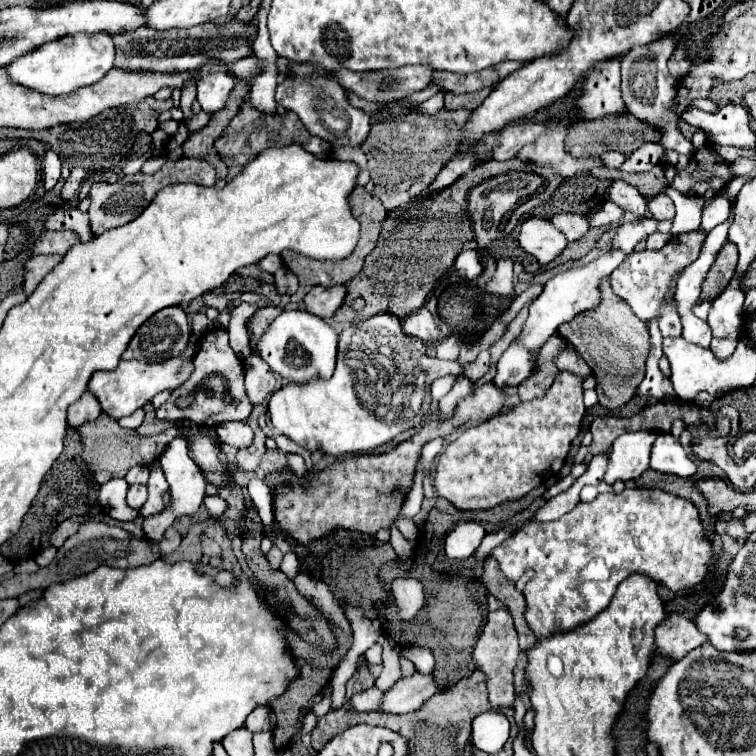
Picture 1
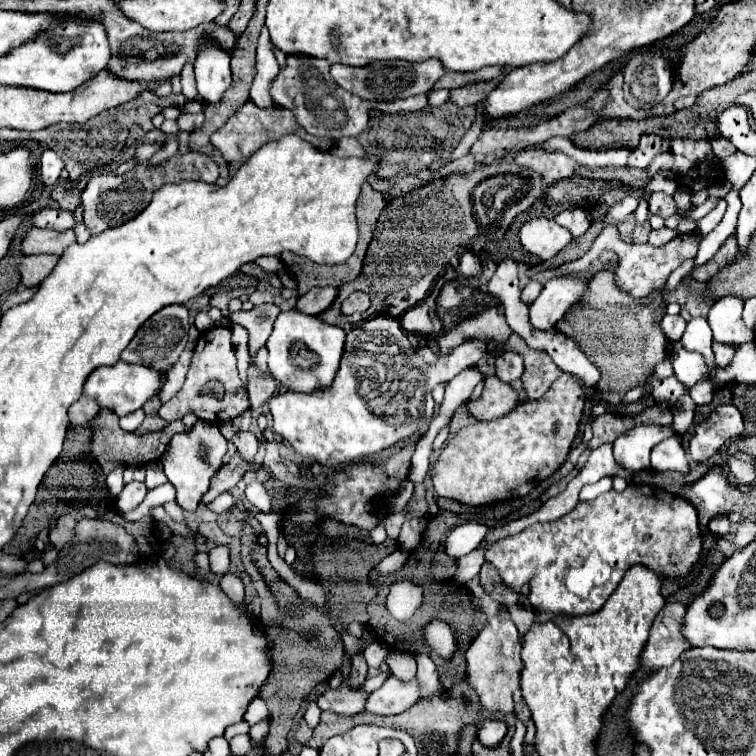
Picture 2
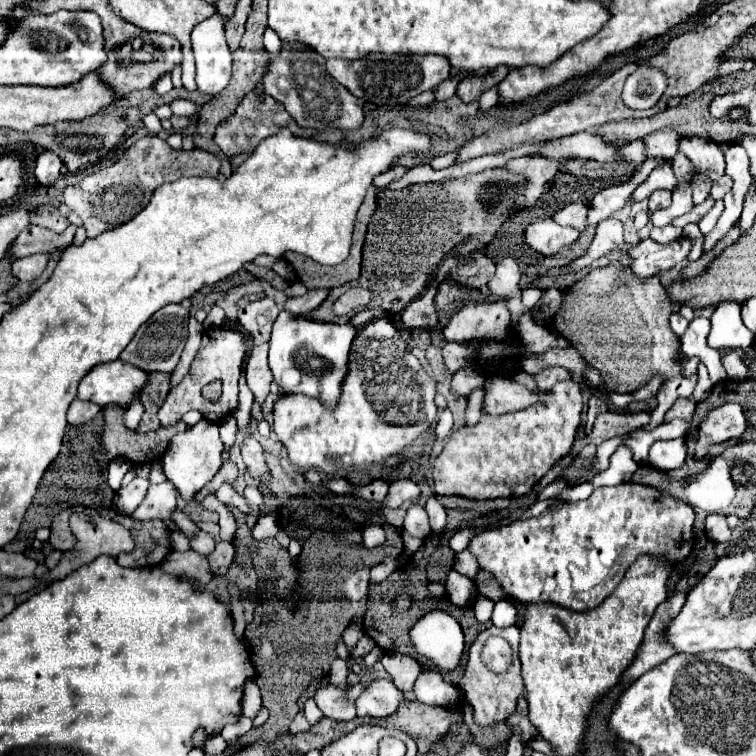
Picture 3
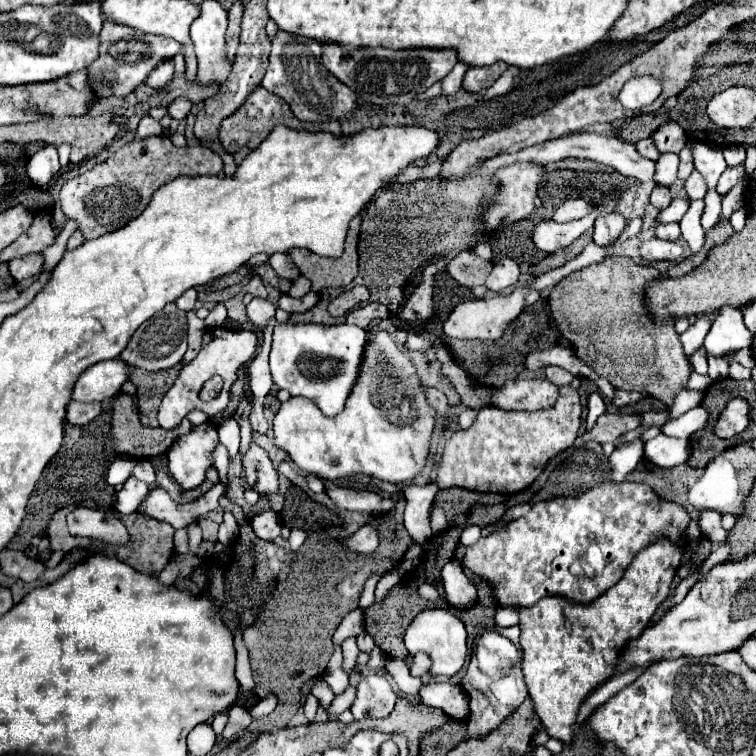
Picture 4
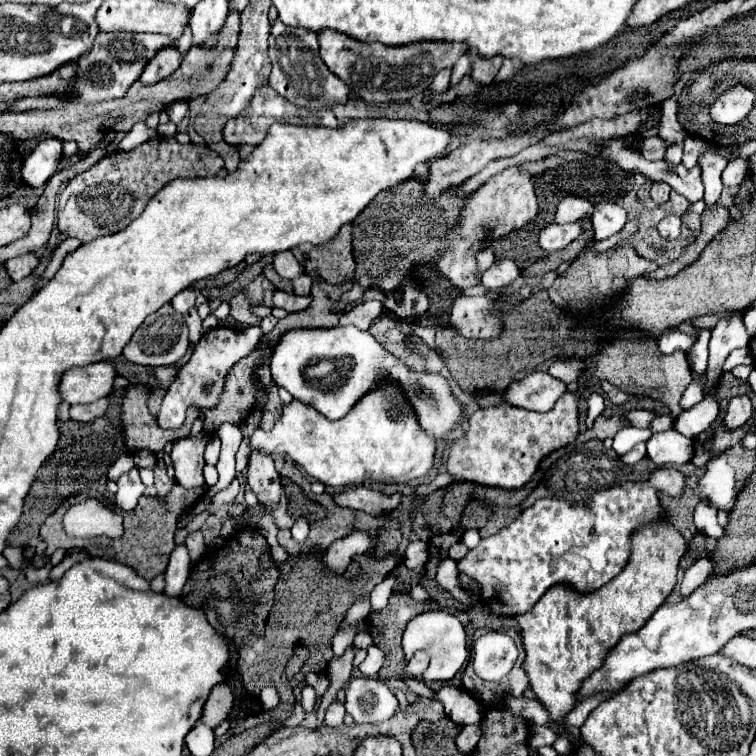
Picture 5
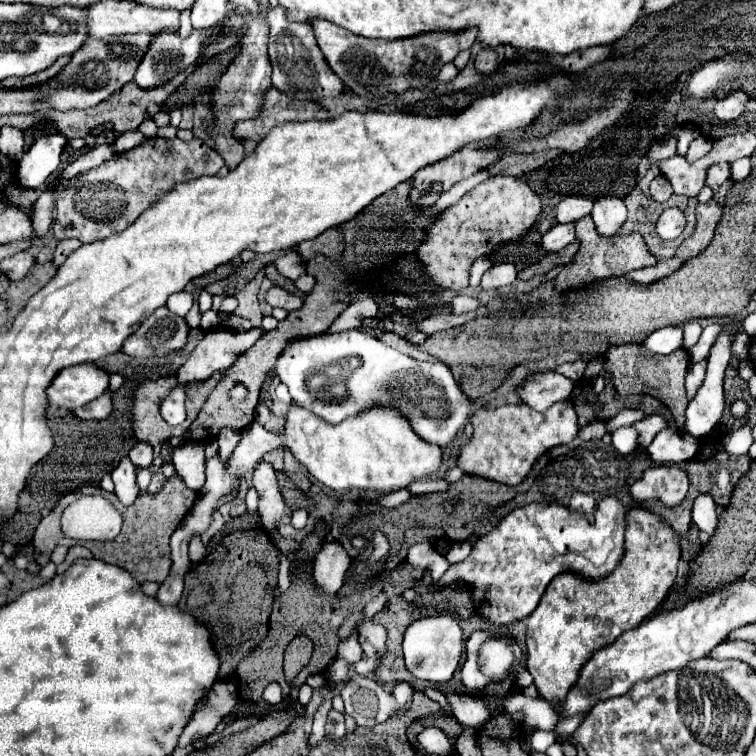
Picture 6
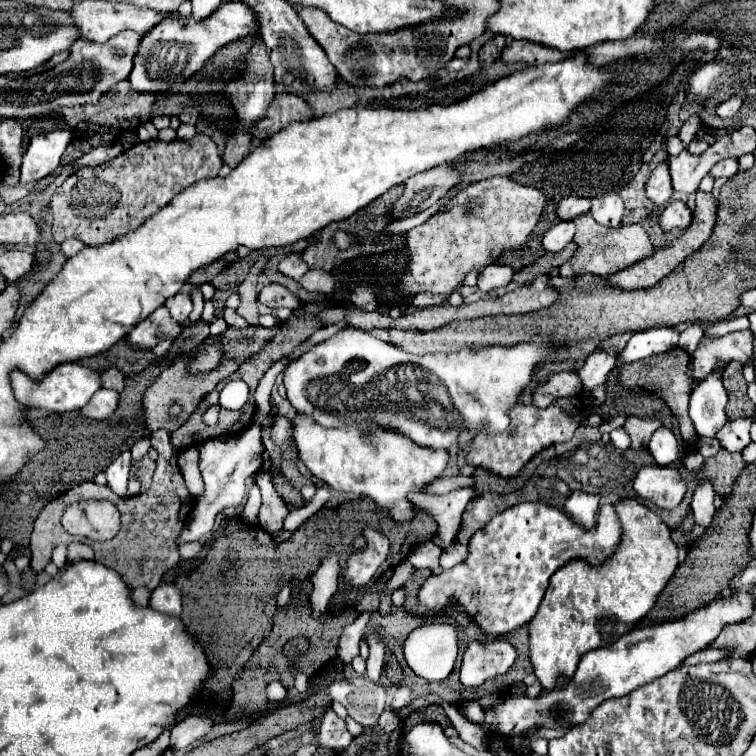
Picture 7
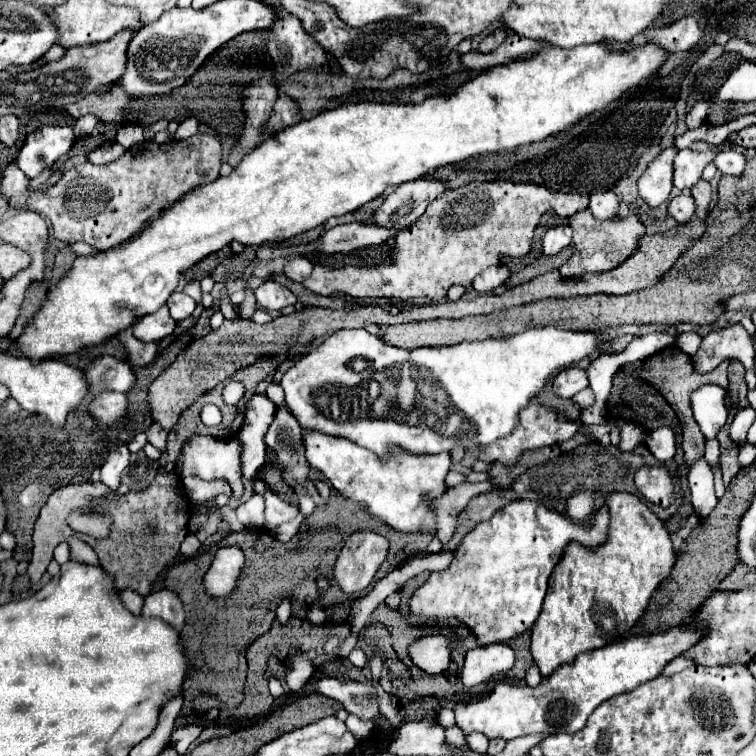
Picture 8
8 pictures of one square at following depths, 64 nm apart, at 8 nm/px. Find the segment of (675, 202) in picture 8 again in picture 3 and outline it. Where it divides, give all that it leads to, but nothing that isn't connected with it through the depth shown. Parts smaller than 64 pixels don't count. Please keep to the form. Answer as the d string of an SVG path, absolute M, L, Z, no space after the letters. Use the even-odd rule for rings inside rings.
M668 224L664 228L652 228L652 232L650 232L650 238L656 242L662 242L662 244L678 240L680 236L682 236L682 228L676 228L672 224Z

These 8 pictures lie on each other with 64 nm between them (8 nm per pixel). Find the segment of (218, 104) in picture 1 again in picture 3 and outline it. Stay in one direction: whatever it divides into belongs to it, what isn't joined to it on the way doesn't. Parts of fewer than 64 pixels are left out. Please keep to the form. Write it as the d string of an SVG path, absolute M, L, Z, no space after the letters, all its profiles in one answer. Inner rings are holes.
M214 12L210 20L204 20L196 24L196 28L192 28L192 48L194 48L194 58L196 58L198 90L204 94L218 94L220 90L226 88L230 80L230 70L232 70L232 54L224 38L224 18L220 16L220 12Z

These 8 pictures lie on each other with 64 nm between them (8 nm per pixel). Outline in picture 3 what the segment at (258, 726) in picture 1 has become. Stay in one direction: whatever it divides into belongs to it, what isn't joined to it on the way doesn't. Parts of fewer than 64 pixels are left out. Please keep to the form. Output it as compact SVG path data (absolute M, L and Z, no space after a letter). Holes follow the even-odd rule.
M246 678L244 682L244 700L242 700L242 714L248 718L254 718L262 706L258 684L254 678Z

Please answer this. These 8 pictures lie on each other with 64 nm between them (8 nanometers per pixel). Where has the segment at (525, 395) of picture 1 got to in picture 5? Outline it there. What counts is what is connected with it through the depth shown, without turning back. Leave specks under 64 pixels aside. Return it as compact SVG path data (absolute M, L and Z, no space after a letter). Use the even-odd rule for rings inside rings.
M574 358L574 360L566 360L566 362L562 362L562 360L554 362L554 364L550 366L548 374L552 372L552 376L554 376L554 378L558 378L558 380L562 380L562 382L570 384L570 382L576 382L576 380L578 380L578 376L580 376L584 370L586 370L584 362L582 362L582 360L578 360L578 358Z

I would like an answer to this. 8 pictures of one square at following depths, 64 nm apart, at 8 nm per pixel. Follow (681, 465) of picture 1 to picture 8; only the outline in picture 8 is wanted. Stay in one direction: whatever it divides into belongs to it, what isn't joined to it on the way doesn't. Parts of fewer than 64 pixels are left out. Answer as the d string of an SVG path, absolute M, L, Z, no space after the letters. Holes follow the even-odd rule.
M662 426L662 428L656 428L648 434L646 446L650 448L650 452L654 454L656 460L666 462L676 454L676 436L674 436L672 428Z

